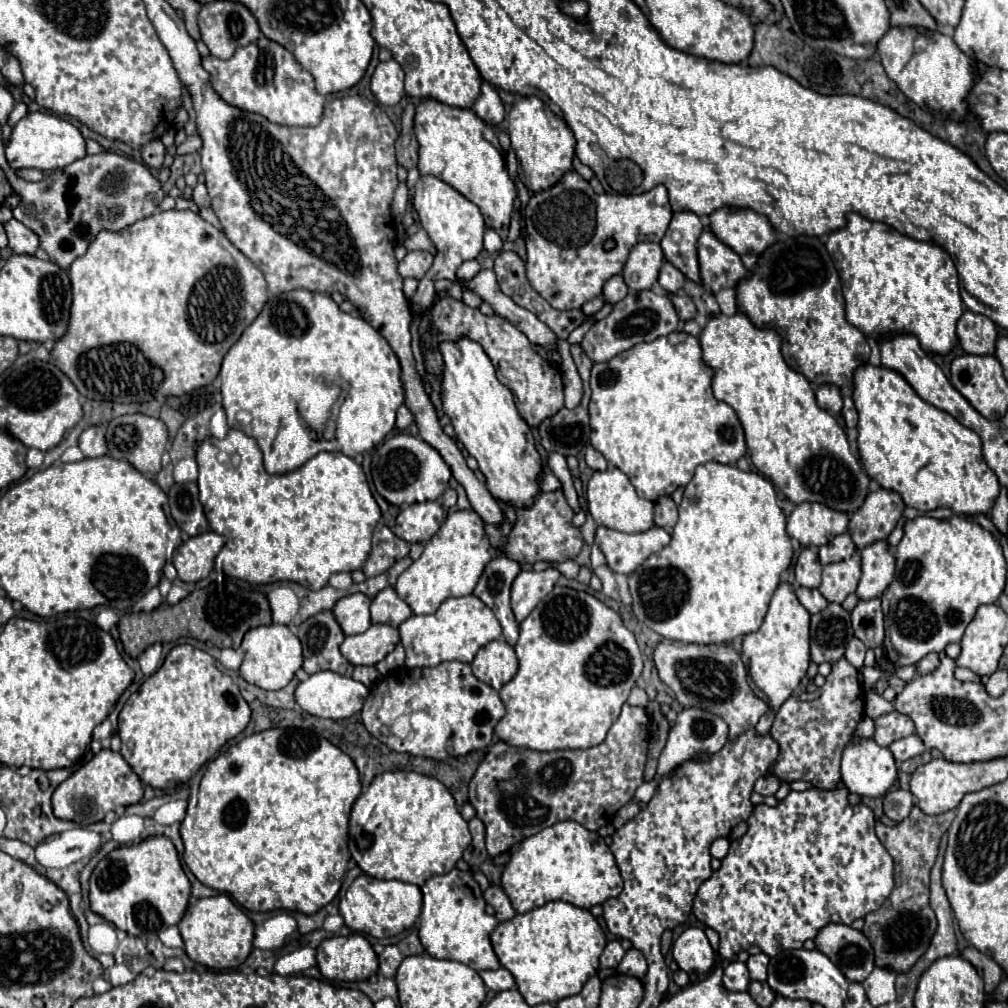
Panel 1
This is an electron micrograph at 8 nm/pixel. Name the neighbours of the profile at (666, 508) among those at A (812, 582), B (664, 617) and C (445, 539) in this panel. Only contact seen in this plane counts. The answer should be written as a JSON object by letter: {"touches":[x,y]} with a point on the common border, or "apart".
{"A":"apart","B":{"touches":[677,519]},"C":"apart"}

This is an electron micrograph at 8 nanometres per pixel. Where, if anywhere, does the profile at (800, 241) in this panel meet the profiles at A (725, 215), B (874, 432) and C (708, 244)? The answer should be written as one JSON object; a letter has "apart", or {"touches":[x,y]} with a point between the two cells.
{"A":{"touches":[768,246]},"B":{"touches":[855,371]},"C":{"touches":[741,278]}}

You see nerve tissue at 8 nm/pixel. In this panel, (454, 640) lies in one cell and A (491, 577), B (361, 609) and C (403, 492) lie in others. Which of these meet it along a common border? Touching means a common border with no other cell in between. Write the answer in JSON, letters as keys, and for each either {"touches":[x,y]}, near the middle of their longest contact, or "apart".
{"A":{"touches":[491,610]},"B":"apart","C":"apart"}

